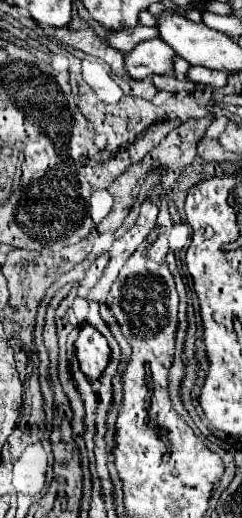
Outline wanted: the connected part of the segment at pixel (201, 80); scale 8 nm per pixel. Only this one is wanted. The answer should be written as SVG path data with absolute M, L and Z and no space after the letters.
M190 66L186 78L192 82L198 82L198 84L206 84L206 86L218 86L218 88L226 86L226 72L210 70L204 66Z

